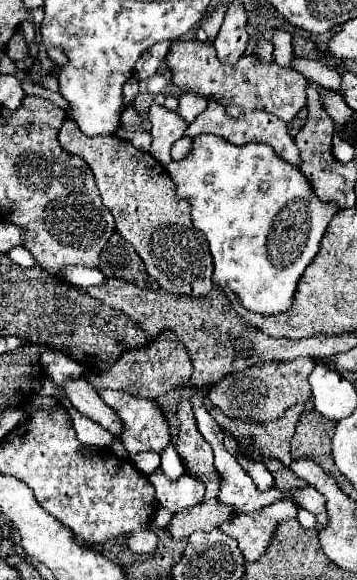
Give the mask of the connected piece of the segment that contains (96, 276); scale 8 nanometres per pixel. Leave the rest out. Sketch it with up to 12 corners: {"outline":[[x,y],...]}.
{"outline":[[66,267],[62,277],[70,285],[88,289],[106,281],[98,269]]}

